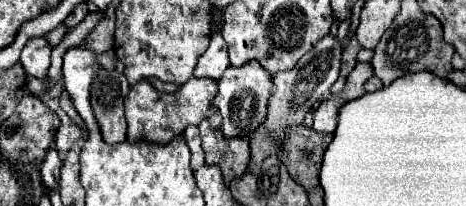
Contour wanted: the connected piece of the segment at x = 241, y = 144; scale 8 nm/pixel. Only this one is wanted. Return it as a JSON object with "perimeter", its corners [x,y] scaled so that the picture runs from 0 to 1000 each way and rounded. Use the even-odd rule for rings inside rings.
{"perimeter":[[[431,587],[427,636],[440,723],[440,801],[466,801],[487,898],[513,869],[530,830],[539,772],[534,675],[483,675],[470,626],[453,626],[444,587]]]}

